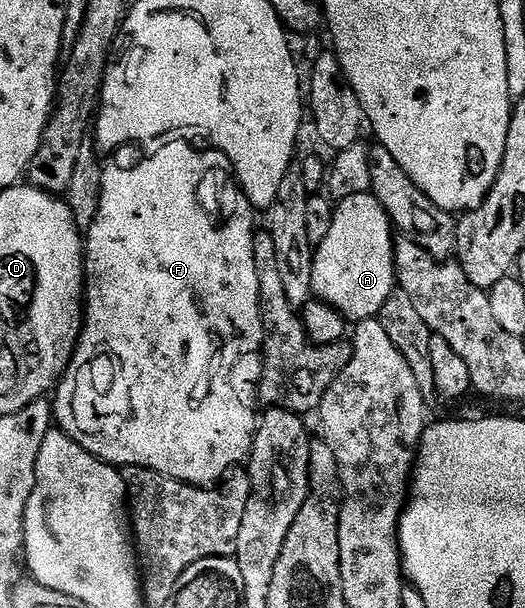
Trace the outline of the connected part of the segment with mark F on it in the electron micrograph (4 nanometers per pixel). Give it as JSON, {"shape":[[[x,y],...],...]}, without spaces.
{"shape":[[[193,145],[189,150],[177,150],[175,154],[175,178],[173,186],[121,186],[123,174],[119,172],[119,162],[110,164],[106,161],[103,166],[103,184],[99,212],[95,220],[87,228],[83,253],[85,256],[85,288],[83,291],[83,325],[81,334],[77,337],[77,347],[73,359],[61,381],[55,387],[51,398],[53,417],[56,429],[64,432],[75,444],[79,444],[99,460],[108,462],[118,468],[138,466],[159,472],[163,476],[171,476],[188,486],[212,487],[220,483],[230,472],[238,469],[248,459],[253,450],[253,438],[257,435],[259,421],[259,399],[257,386],[261,382],[261,360],[265,348],[265,329],[261,319],[261,293],[259,292],[259,276],[255,268],[255,252],[253,235],[255,227],[255,211],[249,201],[238,203],[238,218],[235,218],[223,232],[225,236],[213,234],[209,236],[209,222],[201,214],[195,204],[193,188],[197,180],[205,176],[205,170],[215,164],[225,164],[227,155],[216,148],[201,150]]]}

